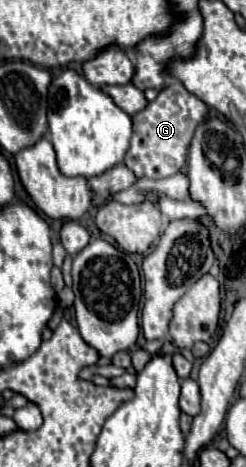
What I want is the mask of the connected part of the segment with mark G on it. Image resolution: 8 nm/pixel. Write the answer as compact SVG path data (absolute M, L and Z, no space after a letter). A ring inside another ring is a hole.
M172 78L168 84L170 86L160 90L154 102L148 102L144 110L132 116L134 134L130 150L124 156L124 166L130 168L136 178L160 180L184 170L192 134L208 114L208 106L198 96L188 92L180 80Z

